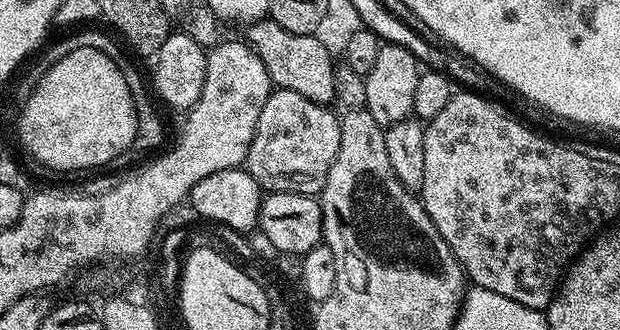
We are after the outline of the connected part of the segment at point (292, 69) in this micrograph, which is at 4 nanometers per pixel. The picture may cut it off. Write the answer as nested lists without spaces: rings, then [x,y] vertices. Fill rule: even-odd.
[[[271,19],[253,21],[247,29],[246,43],[262,59],[262,67],[266,67],[275,88],[298,91],[298,95],[306,95],[319,105],[331,106],[335,102],[334,57],[315,35],[294,35]]]

